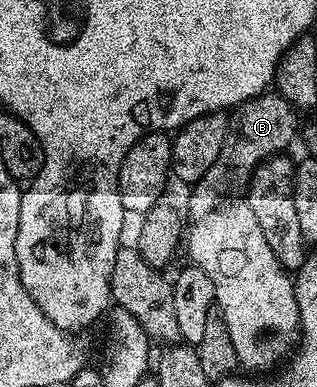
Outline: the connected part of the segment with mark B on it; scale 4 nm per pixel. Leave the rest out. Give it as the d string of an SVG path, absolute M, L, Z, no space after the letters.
M275 90L264 92L235 109L228 121L226 142L222 142L222 150L214 161L214 166L210 166L210 170L206 170L206 174L191 189L192 197L188 200L187 215L192 215L192 218L205 216L219 208L225 198L235 197L232 196L235 192L243 193L252 180L252 171L263 160L283 153L287 149L284 147L295 136L297 139L296 116L297 109Z

